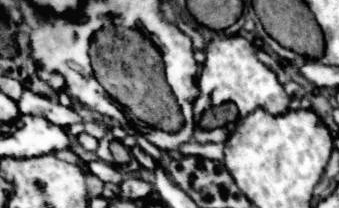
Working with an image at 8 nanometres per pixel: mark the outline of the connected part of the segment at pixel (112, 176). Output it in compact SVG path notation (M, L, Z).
M90 161L88 163L88 169L100 177L104 183L114 183L114 185L120 185L122 183L122 173L110 165L110 163L104 163L104 161Z

